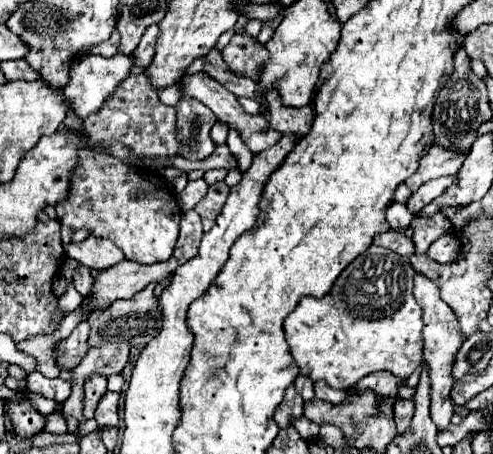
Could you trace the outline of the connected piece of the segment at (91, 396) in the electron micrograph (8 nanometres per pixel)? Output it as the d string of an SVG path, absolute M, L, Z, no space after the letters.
M93 375L85 381L85 409L83 409L85 419L93 417L95 409L97 409L97 403L105 395L105 391L107 391L107 379L105 377Z

